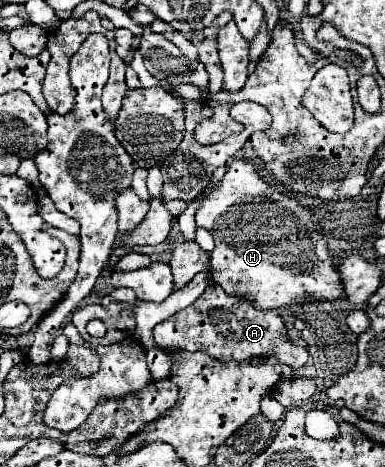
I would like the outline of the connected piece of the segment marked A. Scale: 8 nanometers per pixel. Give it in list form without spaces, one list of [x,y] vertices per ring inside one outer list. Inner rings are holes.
[[[209,285],[193,305],[155,325],[153,337],[161,349],[173,347],[185,351],[205,351],[207,355],[213,355],[221,361],[245,361],[253,355],[273,355],[295,369],[303,367],[307,361],[307,351],[285,339],[287,325],[281,315],[275,311],[257,311],[249,307],[247,301],[227,295],[217,285]]]

